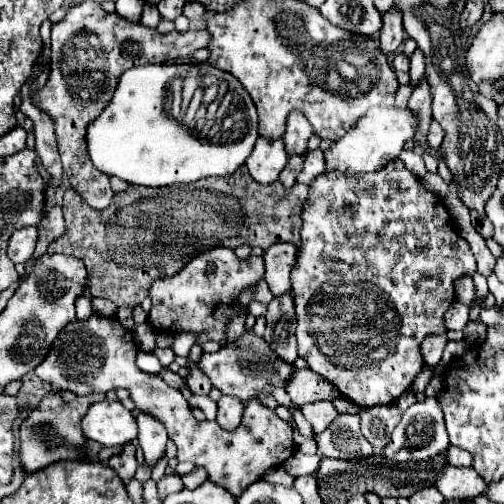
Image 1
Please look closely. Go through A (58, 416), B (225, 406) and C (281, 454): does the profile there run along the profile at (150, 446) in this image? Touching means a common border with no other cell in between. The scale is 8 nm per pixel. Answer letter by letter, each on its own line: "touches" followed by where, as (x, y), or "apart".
A: apart
B: apart
C: touches (156, 418)

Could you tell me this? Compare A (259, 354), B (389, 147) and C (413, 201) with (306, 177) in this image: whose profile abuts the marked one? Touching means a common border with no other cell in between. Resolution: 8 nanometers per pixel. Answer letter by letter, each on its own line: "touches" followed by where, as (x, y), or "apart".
A: apart
B: touches (323, 163)
C: touches (314, 178)

